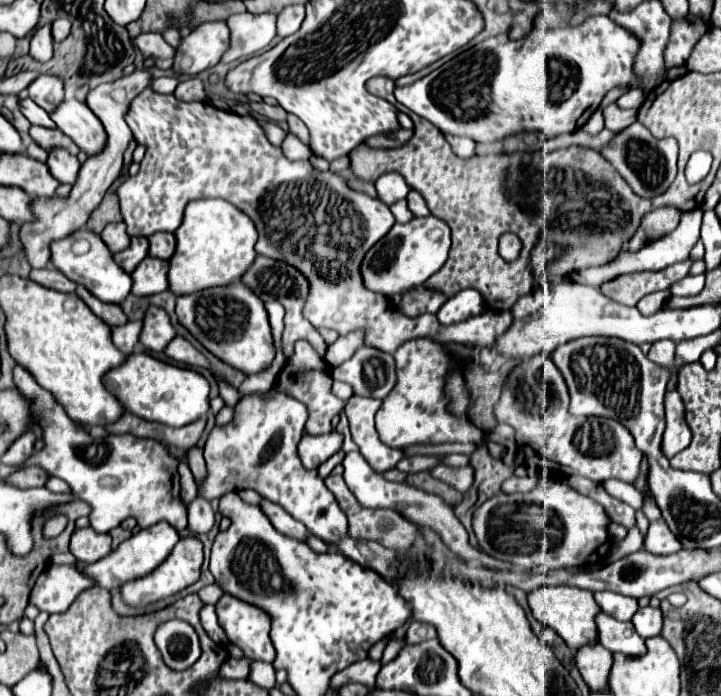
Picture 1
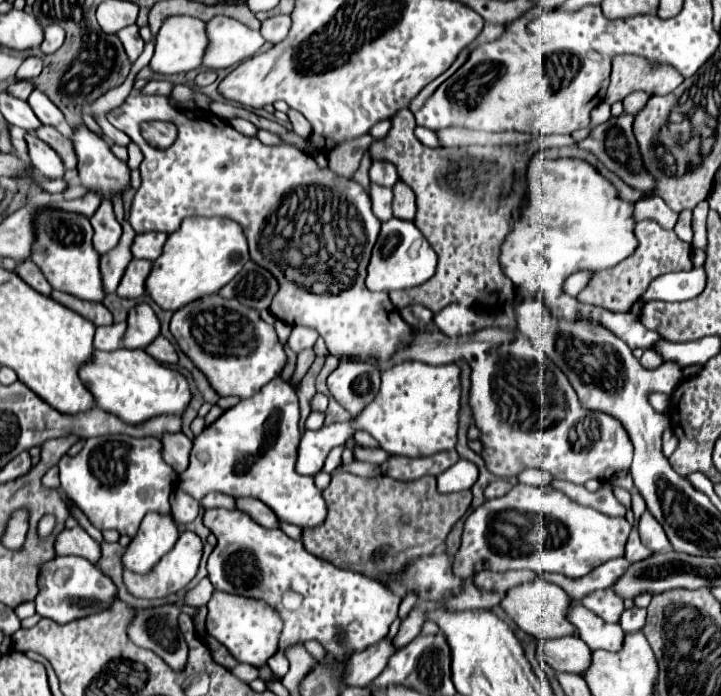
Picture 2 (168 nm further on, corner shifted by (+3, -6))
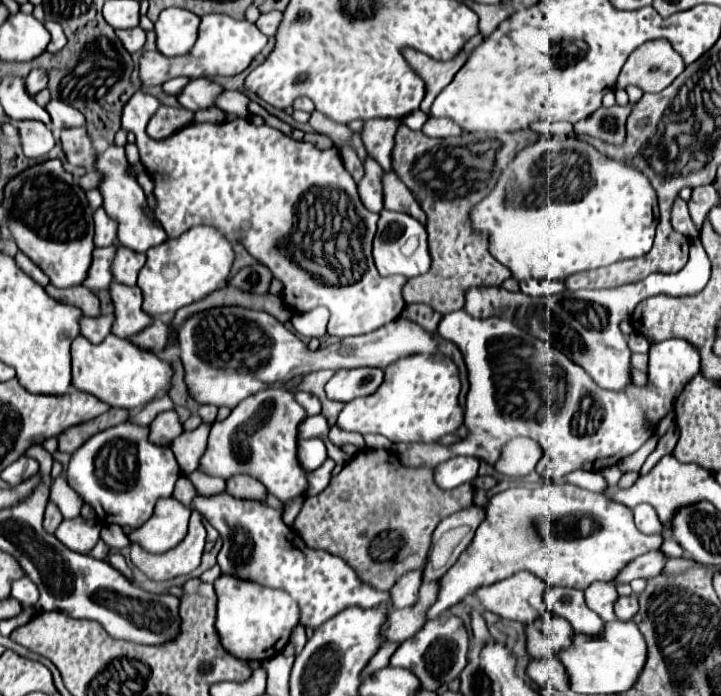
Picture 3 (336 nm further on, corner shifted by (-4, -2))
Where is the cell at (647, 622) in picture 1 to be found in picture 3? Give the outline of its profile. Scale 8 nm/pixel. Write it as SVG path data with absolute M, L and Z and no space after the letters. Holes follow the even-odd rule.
M630 595L630 597L620 597L614 605L614 611L616 611L616 617L620 621L630 621L634 619L634 615L638 613L638 597Z

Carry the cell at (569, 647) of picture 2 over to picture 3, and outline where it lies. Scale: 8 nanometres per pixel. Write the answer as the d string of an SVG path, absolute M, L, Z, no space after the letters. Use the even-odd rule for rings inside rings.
M550 613L548 617L542 617L526 627L528 635L528 653L534 659L550 659L558 657L560 651L568 649L572 645L574 629L566 619L556 617Z

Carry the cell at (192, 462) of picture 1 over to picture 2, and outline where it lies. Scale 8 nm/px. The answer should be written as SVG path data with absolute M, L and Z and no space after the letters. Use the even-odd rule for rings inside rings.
M163 433L161 437L161 455L163 461L169 463L177 473L181 473L187 467L187 459L191 453L191 439L187 439L183 433Z

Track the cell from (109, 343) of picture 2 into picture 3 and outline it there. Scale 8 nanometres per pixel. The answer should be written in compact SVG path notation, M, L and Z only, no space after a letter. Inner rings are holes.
M100 315L100 317L82 317L82 335L90 343L102 343L114 325L114 315Z

